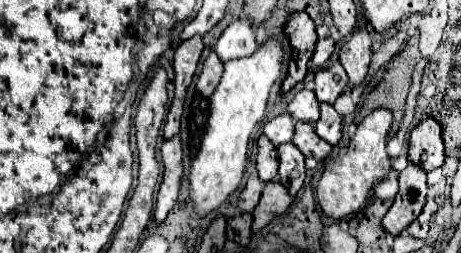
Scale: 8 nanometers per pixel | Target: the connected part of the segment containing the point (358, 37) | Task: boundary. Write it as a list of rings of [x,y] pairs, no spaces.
[[[354,29],[352,37],[340,47],[340,65],[346,69],[352,85],[360,85],[368,73],[372,55],[372,37],[366,29]]]

